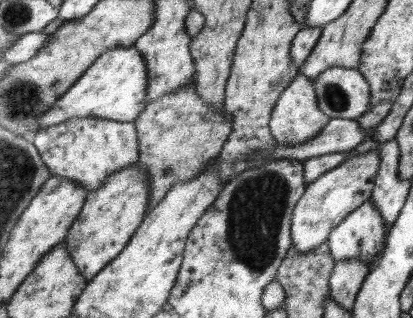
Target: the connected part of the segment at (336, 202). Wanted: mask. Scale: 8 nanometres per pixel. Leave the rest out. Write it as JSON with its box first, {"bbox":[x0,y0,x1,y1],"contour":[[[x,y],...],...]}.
{"bbox":[291,149,380,252],"contour":[[[377,149],[355,154],[344,160],[333,170],[322,174],[305,188],[293,210],[291,220],[292,244],[302,252],[327,242],[328,235],[346,216],[371,198],[374,179],[378,173],[380,155]]]}

